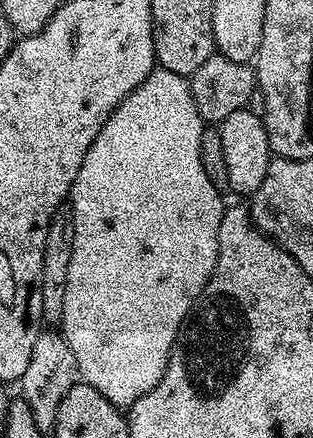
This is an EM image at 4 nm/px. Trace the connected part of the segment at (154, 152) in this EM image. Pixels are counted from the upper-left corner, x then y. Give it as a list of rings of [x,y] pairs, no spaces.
[[[157,66],[127,97],[114,109],[114,113],[104,122],[104,128],[94,137],[82,165],[78,169],[78,177],[74,177],[74,185],[70,196],[70,216],[74,221],[74,253],[70,257],[70,269],[66,269],[66,298],[62,304],[62,317],[58,327],[62,332],[66,345],[73,351],[73,361],[79,378],[89,383],[106,401],[115,407],[127,409],[138,401],[158,381],[162,381],[162,373],[166,373],[166,365],[172,356],[172,346],[180,327],[192,311],[196,299],[204,292],[218,261],[218,225],[222,221],[226,208],[221,188],[214,186],[210,177],[206,177],[206,169],[202,169],[202,133],[206,124],[198,113],[198,105],[194,105],[192,84],[185,76],[170,73],[165,67]]]

